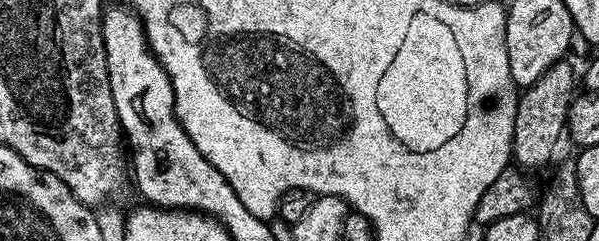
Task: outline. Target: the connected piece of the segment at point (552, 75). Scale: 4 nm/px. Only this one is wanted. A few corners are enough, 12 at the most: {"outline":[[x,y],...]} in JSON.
{"outline":[[554,62],[520,93],[512,159],[552,158],[577,97],[577,70]]}

